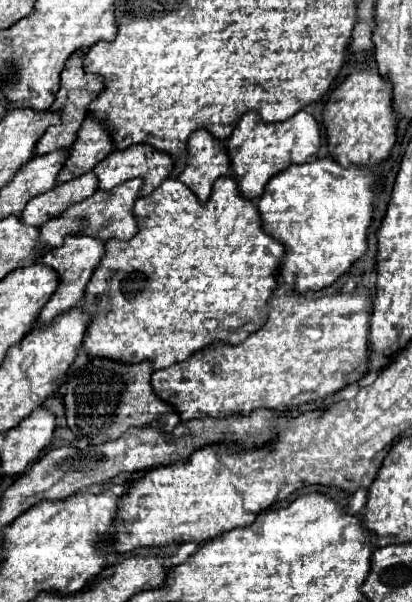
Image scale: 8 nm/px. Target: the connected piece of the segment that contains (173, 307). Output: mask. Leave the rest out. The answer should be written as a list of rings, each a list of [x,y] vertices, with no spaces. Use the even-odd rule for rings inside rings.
[[[168,177],[148,197],[134,203],[134,217],[138,233],[130,241],[106,241],[106,253],[98,269],[94,269],[80,303],[94,317],[82,343],[90,359],[106,357],[122,363],[150,361],[154,371],[166,369],[218,341],[236,345],[240,339],[228,337],[242,325],[266,321],[266,301],[276,289],[276,273],[284,257],[284,247],[264,233],[256,203],[240,197],[234,177],[220,177],[206,205],[200,205],[184,183]]]

